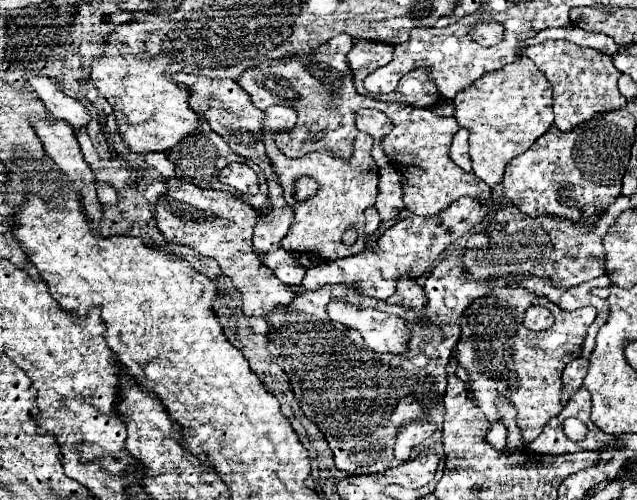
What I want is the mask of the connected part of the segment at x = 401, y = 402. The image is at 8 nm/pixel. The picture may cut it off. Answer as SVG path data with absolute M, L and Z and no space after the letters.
M454 248L452 254L448 258L444 258L440 264L436 264L436 268L428 274L426 278L426 284L424 284L424 290L426 290L426 298L428 298L428 306L426 306L426 316L432 320L430 326L422 326L422 324L416 324L414 322L414 314L402 306L390 306L382 300L376 300L376 298L366 298L366 296L358 296L356 292L352 292L352 302L354 304L362 304L362 306L386 306L386 312L388 314L410 314L410 322L414 324L412 328L412 338L408 342L408 350L404 354L380 354L380 352L374 352L372 348L368 348L364 344L364 338L360 336L358 330L352 330L352 328L346 328L340 324L332 328L328 328L326 324L324 326L318 326L318 328L324 328L324 338L320 336L308 336L308 334L298 334L300 332L300 326L304 326L304 330L308 330L308 326L312 326L312 314L324 314L324 308L330 300L334 298L340 298L342 294L346 294L344 290L352 290L352 288L344 288L344 286L326 286L322 290L314 290L314 292L302 292L294 298L294 302L288 306L288 308L282 308L280 312L274 312L274 316L268 318L268 324L270 324L270 338L278 338L274 344L276 348L276 354L282 358L284 362L284 372L290 376L290 382L294 384L294 394L300 396L298 402L304 410L304 414L324 432L326 440L328 440L328 446L330 450L334 452L334 462L336 462L336 468L342 470L346 468L344 472L350 472L350 474L358 474L358 452L392 452L392 446L396 442L396 436L400 432L400 428L404 424L408 424L410 420L418 420L422 416L426 416L426 412L430 412L430 418L436 422L436 428L440 432L440 422L444 420L444 392L446 392L446 366L448 366L448 360L450 360L450 354L456 346L456 342L460 340L460 318L464 316L464 310L468 310L468 306L476 300L476 298L482 298L482 296L488 296L490 292L494 292L498 286L522 286L522 288L528 288L528 292L536 294L536 296L546 296L550 302L554 302L556 306L560 306L562 310L576 310L580 306L594 306L598 310L598 316L596 320L592 322L592 326L588 328L588 334L586 334L586 340L582 344L582 356L584 358L590 358L592 350L594 350L594 338L596 338L596 332L598 332L598 326L602 326L606 320L606 314L608 314L608 302L594 296L592 294L592 288L598 288L598 286L610 286L610 280L608 276L598 276L594 280L588 280L580 286L574 286L572 290L560 290L556 286L552 286L552 282L542 282L540 278L536 282L532 280L526 280L526 274L512 274L512 276L502 276L502 278L484 278L484 280L474 280L464 268L462 268L462 256L464 256L466 250L462 248Z

